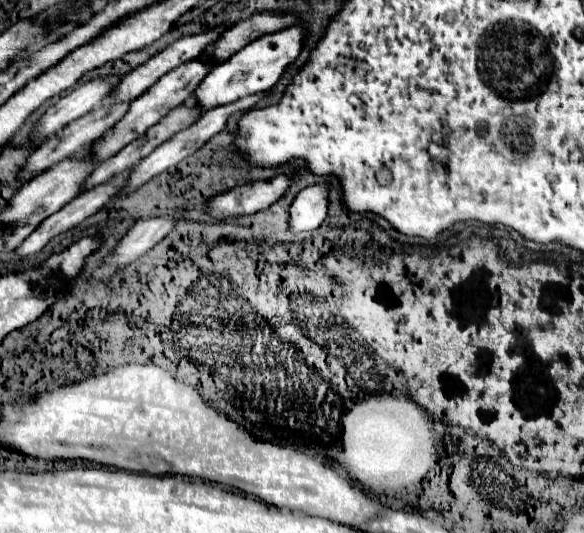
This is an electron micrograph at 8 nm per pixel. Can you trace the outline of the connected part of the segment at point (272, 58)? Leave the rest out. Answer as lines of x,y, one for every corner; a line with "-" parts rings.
302,24
256,38
254,42
250,42
248,46
232,54
228,60
216,64
216,68
210,70
210,74
202,80
200,88
194,92
194,100
200,102
204,110
210,110
210,108
234,102
238,98
272,88
280,80
284,70
300,56
304,38
306,38
306,30

